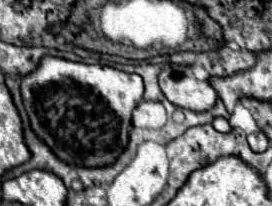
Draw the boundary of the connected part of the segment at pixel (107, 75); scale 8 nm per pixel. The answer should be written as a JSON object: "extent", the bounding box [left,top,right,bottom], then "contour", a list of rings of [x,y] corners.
{"extent":[20,55,144,167],"contour":[[[44,55],[38,67],[20,81],[20,91],[32,131],[52,149],[52,153],[56,153],[56,157],[60,157],[60,161],[74,167],[104,167],[112,165],[128,147],[132,111],[144,95],[144,85],[142,77],[136,73],[126,73],[108,65],[86,65]]]}

